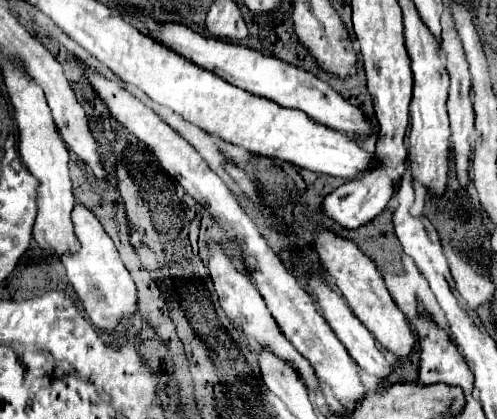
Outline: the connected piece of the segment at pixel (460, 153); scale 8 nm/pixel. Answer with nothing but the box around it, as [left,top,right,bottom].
[440,28,474,188]

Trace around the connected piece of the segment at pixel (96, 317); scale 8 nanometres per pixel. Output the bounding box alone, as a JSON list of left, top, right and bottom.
[62,200,136,332]

